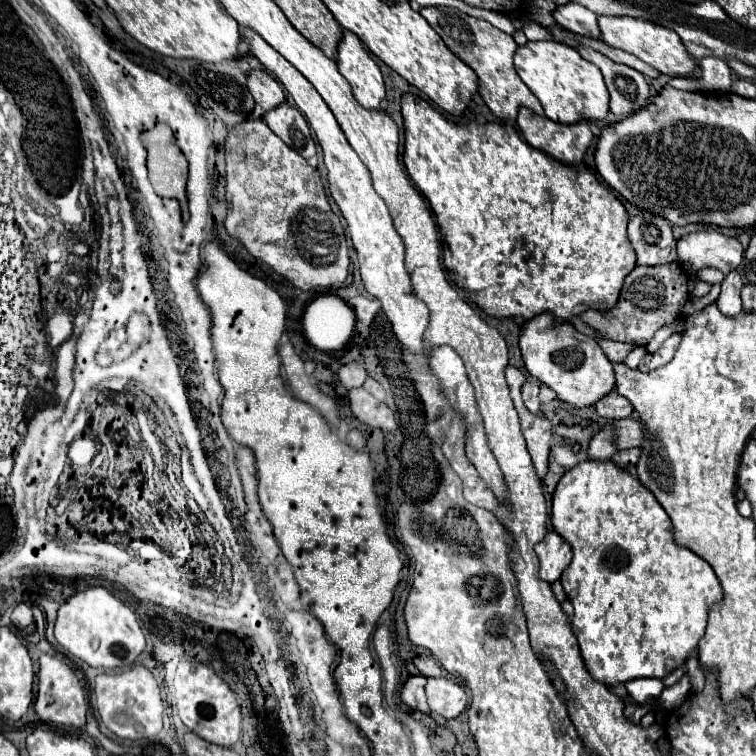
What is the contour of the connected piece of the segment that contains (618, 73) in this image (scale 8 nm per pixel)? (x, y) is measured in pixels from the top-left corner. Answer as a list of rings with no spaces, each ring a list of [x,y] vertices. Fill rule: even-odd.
[[[580,47],[580,55],[602,71],[610,93],[610,111],[614,115],[630,115],[646,105],[650,89],[642,73],[618,65],[590,47]]]

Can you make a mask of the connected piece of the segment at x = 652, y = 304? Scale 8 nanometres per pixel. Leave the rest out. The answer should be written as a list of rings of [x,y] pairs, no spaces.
[[[666,263],[654,267],[636,265],[634,271],[626,277],[622,295],[614,309],[604,313],[588,309],[580,315],[580,319],[604,339],[636,343],[644,347],[662,325],[680,319],[680,311],[686,299],[688,299],[688,275],[678,263]]]

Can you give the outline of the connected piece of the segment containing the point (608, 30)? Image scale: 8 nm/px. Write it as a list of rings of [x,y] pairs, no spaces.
[[[598,17],[598,25],[602,29],[604,43],[636,55],[638,59],[650,63],[654,69],[658,69],[664,75],[686,77],[698,67],[698,61],[686,51],[684,43],[668,27],[658,27],[656,23],[650,23],[644,19],[634,19],[634,17]]]

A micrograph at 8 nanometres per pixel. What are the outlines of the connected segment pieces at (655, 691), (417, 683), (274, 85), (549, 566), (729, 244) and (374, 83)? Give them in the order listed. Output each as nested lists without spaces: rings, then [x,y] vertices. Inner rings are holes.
[[[634,679],[626,683],[626,689],[636,703],[654,703],[656,697],[662,693],[664,683],[660,679]]]
[[[410,675],[408,681],[402,685],[402,701],[406,705],[410,705],[412,709],[418,709],[422,713],[428,713],[428,705],[426,705],[426,695],[424,695],[424,685],[426,685],[426,677],[424,675]]]
[[[264,69],[250,71],[248,89],[250,89],[256,105],[260,105],[264,111],[272,111],[274,107],[278,107],[284,101],[284,91],[282,91],[280,83],[272,75],[268,75]]]
[[[554,531],[546,533],[546,537],[534,547],[534,551],[540,559],[540,577],[548,583],[554,583],[556,579],[560,579],[562,571],[572,561],[570,545]]]
[[[696,231],[678,239],[678,257],[690,263],[692,273],[704,267],[716,267],[730,273],[742,263],[744,247],[736,237],[726,237],[718,231]]]
[[[344,31],[338,43],[338,69],[350,83],[356,101],[366,109],[380,109],[386,89],[374,59],[364,49],[358,35]]]

